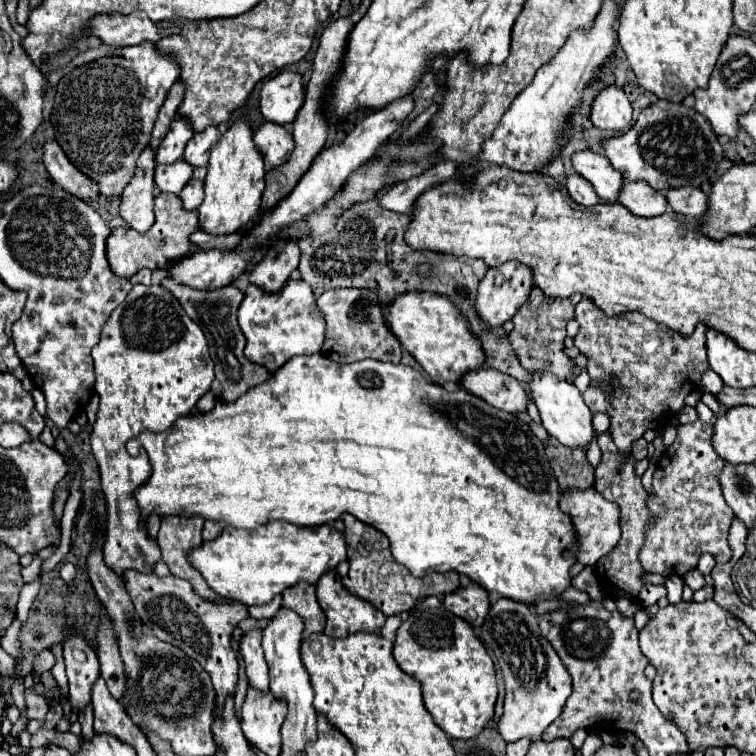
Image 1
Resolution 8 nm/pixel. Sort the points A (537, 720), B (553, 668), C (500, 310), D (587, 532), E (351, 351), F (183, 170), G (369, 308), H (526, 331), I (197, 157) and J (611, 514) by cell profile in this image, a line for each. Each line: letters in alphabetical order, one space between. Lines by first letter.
A B
C
D J
E G
F
H
I

